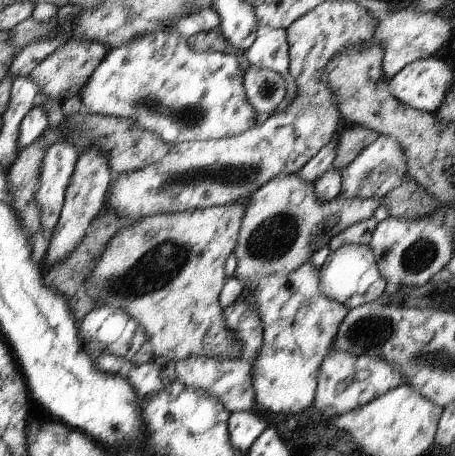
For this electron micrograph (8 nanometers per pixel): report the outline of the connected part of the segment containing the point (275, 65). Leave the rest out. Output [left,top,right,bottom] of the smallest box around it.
[243,29,297,101]

